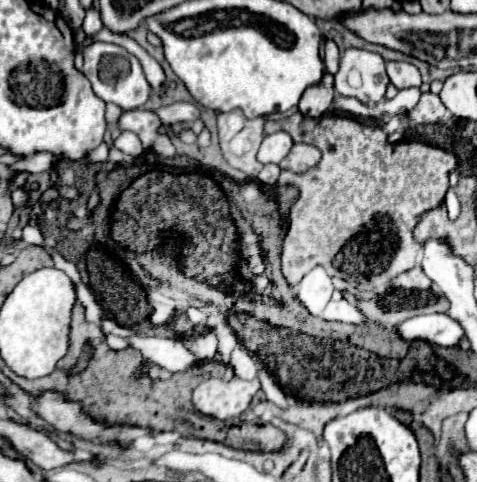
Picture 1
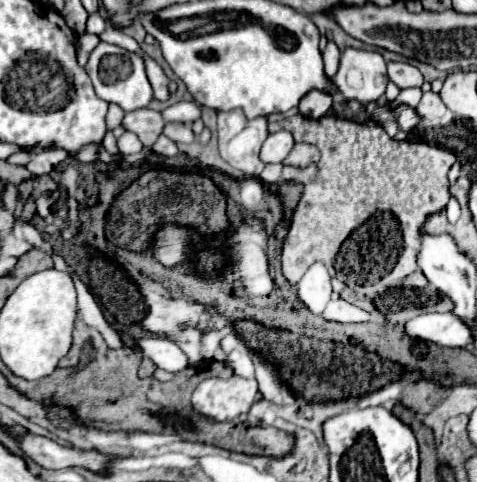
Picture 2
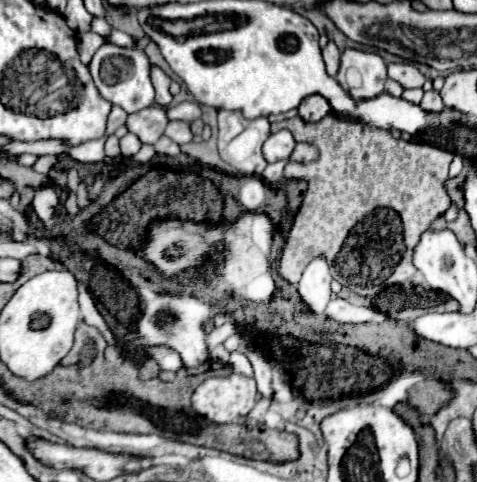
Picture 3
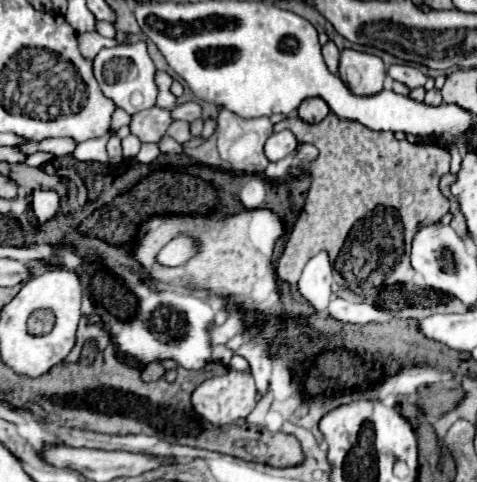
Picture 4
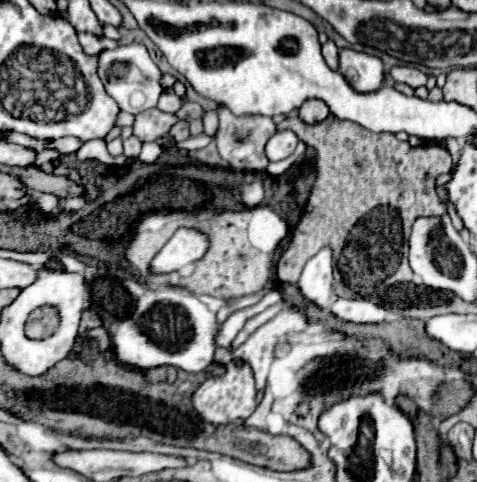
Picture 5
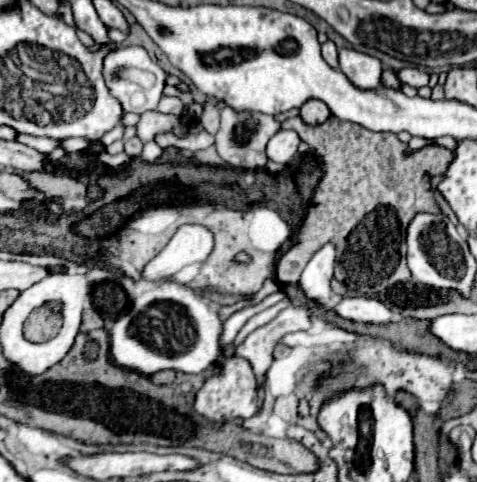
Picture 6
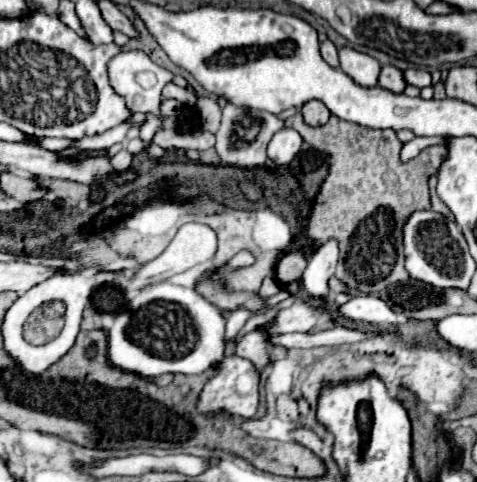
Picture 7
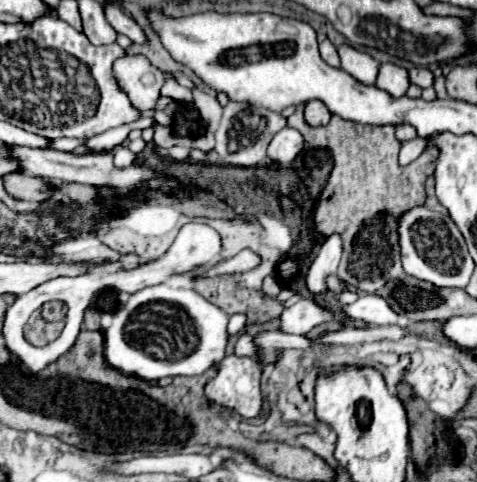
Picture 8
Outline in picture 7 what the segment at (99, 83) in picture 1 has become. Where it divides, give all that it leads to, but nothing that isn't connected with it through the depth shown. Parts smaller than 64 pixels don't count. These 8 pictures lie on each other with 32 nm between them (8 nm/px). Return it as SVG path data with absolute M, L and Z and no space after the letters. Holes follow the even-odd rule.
M120 50L116 56L108 60L108 82L118 96L126 100L126 108L130 112L158 112L162 100L162 88L172 80L172 74L158 64L154 64L146 52L142 50Z

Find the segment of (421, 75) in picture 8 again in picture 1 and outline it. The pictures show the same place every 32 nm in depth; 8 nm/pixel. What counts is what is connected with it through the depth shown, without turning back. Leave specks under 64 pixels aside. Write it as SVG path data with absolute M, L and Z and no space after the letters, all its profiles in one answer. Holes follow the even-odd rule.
M386 62L386 72L390 76L390 82L402 90L402 88L412 88L412 86L420 86L422 78L416 66L408 64L408 62Z

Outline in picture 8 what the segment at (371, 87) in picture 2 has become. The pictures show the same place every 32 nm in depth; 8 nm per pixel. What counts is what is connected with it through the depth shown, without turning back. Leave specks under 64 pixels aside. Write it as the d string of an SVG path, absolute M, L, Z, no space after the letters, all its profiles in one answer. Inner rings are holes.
M348 44L340 46L338 54L340 54L342 70L348 72L352 78L356 78L360 84L372 86L376 82L380 64L372 56L368 56L366 52L358 52L358 50L354 50Z

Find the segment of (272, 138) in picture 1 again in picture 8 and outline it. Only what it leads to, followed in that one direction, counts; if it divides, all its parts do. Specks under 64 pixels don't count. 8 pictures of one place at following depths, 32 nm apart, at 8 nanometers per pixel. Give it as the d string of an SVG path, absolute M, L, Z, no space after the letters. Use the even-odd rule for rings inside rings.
M286 126L272 138L268 146L268 158L276 164L286 166L300 154L302 146L304 146L304 138L300 136L300 132Z

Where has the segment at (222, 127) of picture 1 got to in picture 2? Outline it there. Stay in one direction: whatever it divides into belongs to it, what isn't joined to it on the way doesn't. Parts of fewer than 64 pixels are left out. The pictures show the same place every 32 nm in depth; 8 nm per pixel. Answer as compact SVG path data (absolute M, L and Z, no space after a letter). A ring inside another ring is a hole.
M240 110L218 112L220 156L248 178L258 178L264 168L258 152L266 136L266 118L246 120Z

